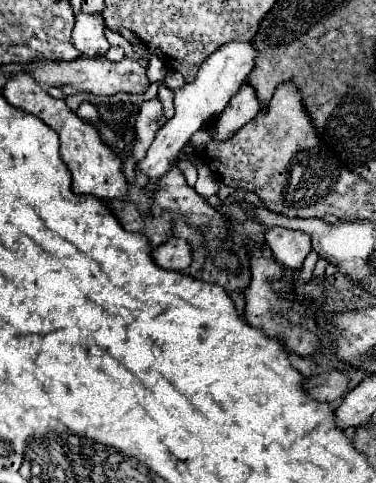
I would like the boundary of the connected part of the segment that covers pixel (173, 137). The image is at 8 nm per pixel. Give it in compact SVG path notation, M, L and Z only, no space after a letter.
M229 41L221 49L217 49L213 55L209 55L209 59L199 67L197 79L175 91L175 117L159 129L145 157L137 161L137 171L141 171L151 183L159 183L159 179L173 167L173 161L179 159L179 153L183 145L189 141L189 137L197 129L213 123L215 113L217 117L223 113L229 99L237 93L239 85L243 85L249 73L253 71L255 55L257 55L257 49L253 47L251 41Z

